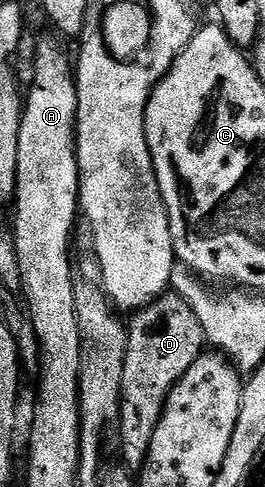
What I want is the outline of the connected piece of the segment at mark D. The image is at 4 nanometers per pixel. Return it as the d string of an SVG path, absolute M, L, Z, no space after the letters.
M167 292L164 296L157 297L147 307L132 313L133 321L128 321L127 324L127 350L125 351L125 369L123 370L123 386L121 387L121 418L119 421L119 432L121 428L121 456L124 467L130 470L139 470L145 465L147 454L151 450L151 438L155 438L155 430L159 426L159 418L165 409L167 398L171 394L171 390L179 382L179 378L183 378L183 374L187 370L191 370L193 363L203 355L203 349L206 347L207 341L204 332L201 329L201 324L197 320L197 315L193 313L193 306L188 301L182 299L177 293Z

